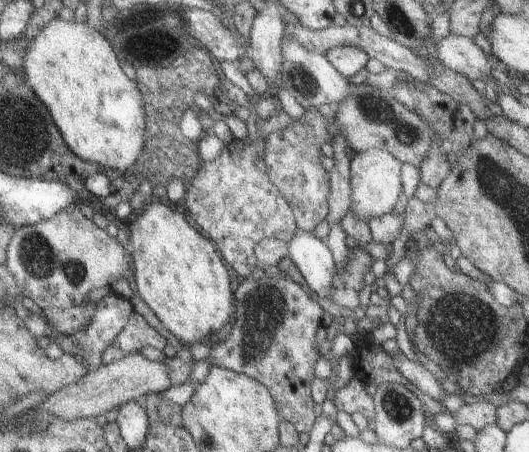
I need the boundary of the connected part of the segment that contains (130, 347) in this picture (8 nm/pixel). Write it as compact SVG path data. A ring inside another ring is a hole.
M135 311L116 343L113 343L105 351L104 364L110 365L129 355L140 353L141 349L147 346L153 346L161 352L168 353L170 351L170 343L167 342L167 337L163 337L141 313Z

